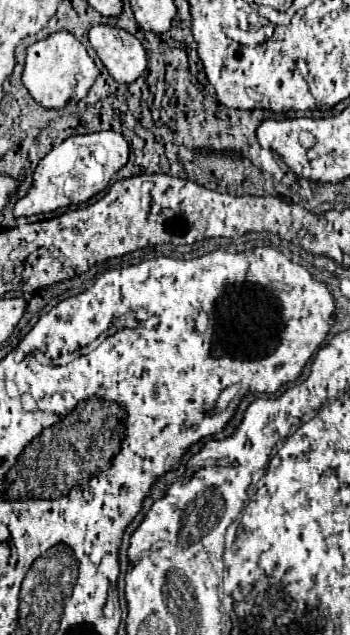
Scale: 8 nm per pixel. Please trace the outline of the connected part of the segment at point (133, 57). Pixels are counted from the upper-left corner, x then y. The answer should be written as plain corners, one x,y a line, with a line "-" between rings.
96,25
90,29
90,45
118,83
136,81
146,69
146,51
128,31

